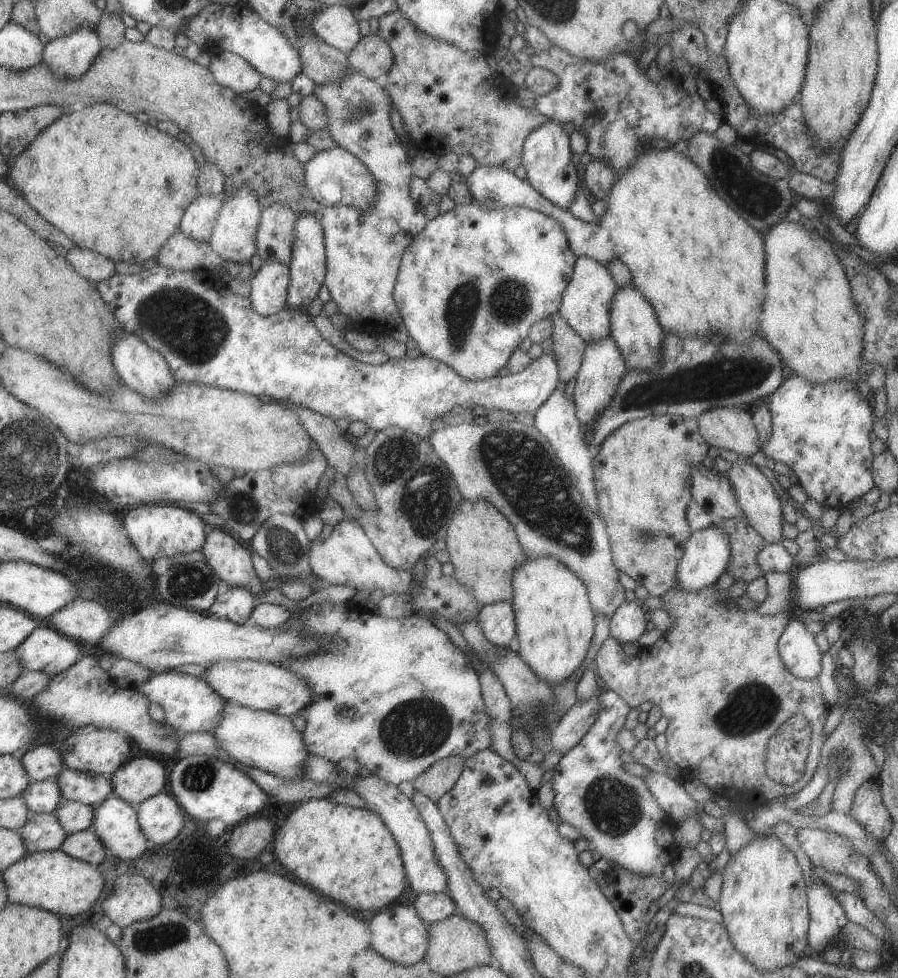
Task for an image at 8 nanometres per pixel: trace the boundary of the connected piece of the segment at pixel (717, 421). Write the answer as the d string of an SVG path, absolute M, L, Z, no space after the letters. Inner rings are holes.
M715 408L697 418L699 434L721 454L737 452L751 460L761 450L759 430L753 424L749 408Z

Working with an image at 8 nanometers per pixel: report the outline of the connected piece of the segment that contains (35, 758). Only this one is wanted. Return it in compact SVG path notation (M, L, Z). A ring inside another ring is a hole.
M37 746L37 748L27 750L21 756L21 764L23 764L25 772L29 774L31 782L55 780L65 768L65 762L63 762L59 750L55 750L51 746Z

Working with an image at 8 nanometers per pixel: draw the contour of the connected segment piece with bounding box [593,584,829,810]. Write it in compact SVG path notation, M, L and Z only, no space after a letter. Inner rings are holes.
M715 584L707 586L695 594L681 592L671 588L665 596L661 596L665 608L673 624L661 638L645 650L639 650L637 656L627 658L621 652L621 644L609 636L601 648L597 650L597 658L593 664L593 672L599 672L601 680L607 684L607 690L617 692L631 708L637 708L641 702L649 700L653 706L661 708L661 718L669 720L665 730L667 738L667 754L675 766L679 766L679 776L683 782L699 780L709 786L715 796L723 796L737 806L747 806L751 810L761 808L775 796L793 796L803 786L813 780L813 774L819 764L819 756L823 744L829 736L823 736L823 726L829 714L829 706L821 696L821 688L817 678L801 680L787 670L779 656L779 636L789 624L787 614L777 616L761 616L757 612L745 610L729 610L727 592L717 592ZM793 714L803 714L811 724L811 738L807 746L807 760L803 776L791 784L781 786L771 780L763 768L767 760L767 742L775 734L775 730Z

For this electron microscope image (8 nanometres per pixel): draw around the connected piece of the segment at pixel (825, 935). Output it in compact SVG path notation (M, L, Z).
M809 880L805 886L807 910L809 910L809 930L807 944L809 950L823 950L839 930L849 922L845 910L837 900L837 894L819 880Z

